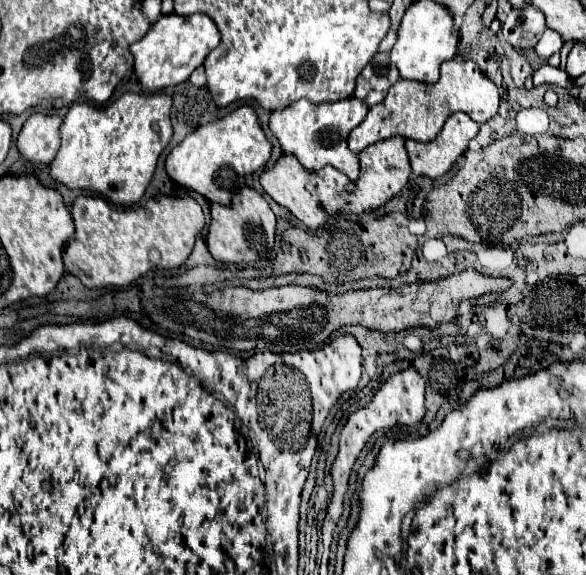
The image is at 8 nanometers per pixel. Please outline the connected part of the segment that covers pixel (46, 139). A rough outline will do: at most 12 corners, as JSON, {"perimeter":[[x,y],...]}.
{"perimeter":[[35,112],[23,124],[23,158],[51,164],[59,150],[61,116]]}

